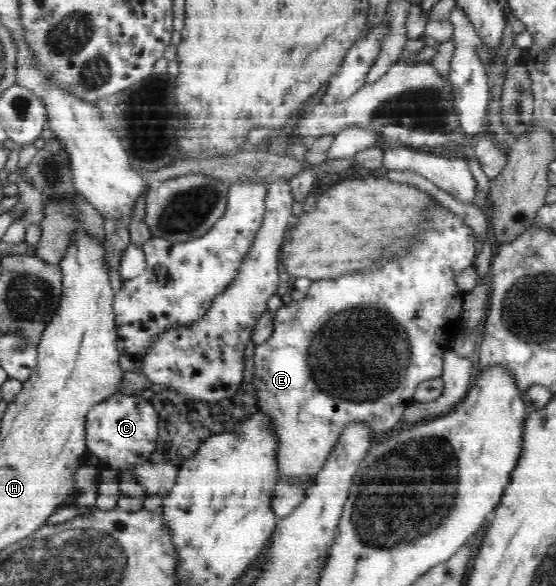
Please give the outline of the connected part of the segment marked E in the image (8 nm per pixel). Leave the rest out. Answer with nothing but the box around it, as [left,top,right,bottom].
[252,212,480,491]

